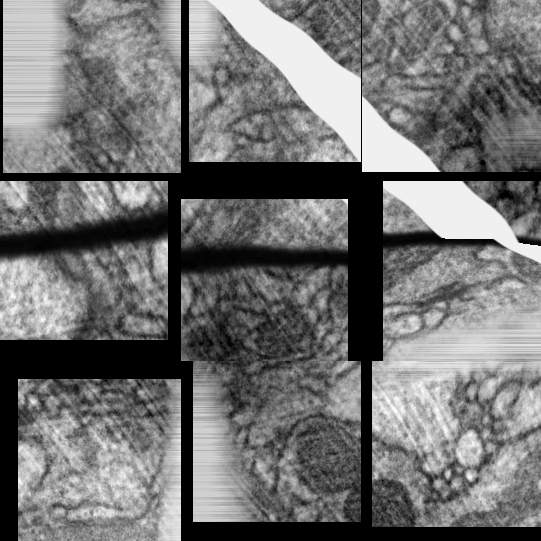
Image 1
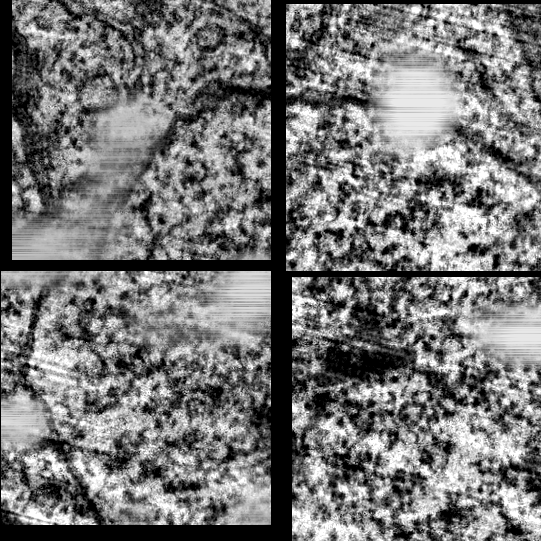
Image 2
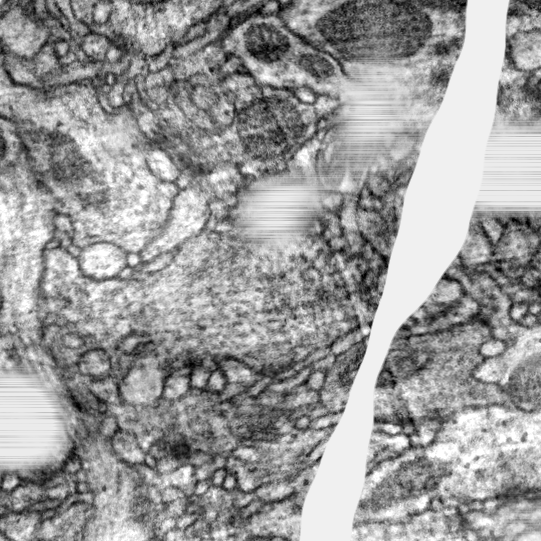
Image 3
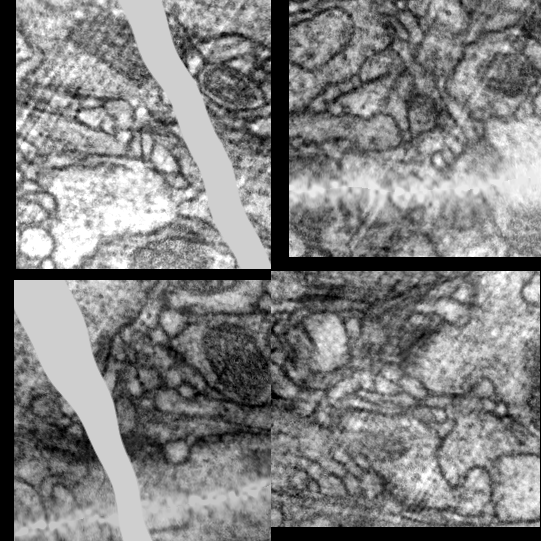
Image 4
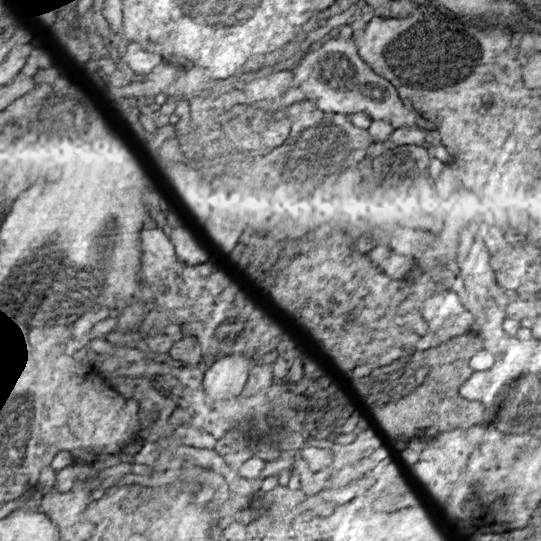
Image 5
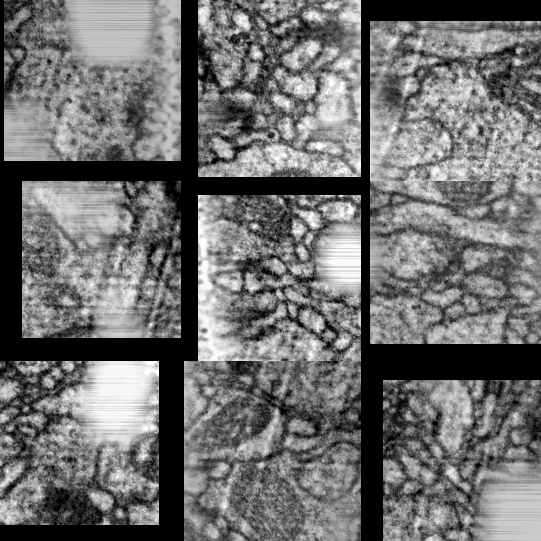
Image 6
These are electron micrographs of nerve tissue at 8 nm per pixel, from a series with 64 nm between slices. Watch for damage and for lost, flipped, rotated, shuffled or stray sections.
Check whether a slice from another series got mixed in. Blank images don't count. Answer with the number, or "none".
2

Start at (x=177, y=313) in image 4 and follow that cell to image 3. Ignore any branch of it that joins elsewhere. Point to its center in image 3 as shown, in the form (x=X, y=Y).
(x=327, y=104)

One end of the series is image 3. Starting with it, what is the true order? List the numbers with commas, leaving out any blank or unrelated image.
3, 5, 1, 6, 4

